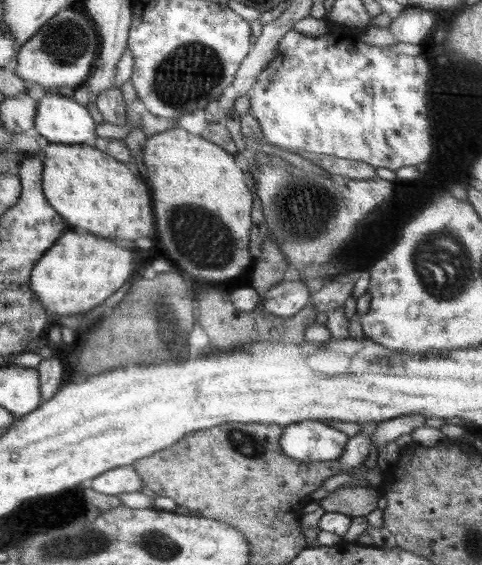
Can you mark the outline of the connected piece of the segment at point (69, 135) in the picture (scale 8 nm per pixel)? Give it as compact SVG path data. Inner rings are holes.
M46 92L36 105L34 128L50 143L94 147L96 125L86 107L58 92Z

